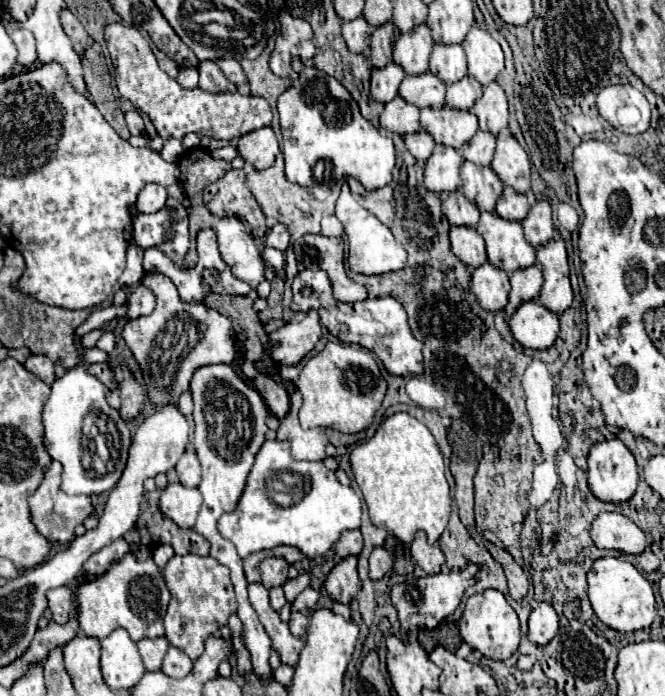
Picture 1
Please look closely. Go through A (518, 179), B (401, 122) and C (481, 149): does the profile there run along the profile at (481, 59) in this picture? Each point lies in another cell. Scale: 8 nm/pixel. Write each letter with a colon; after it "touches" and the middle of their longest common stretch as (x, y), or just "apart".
A: apart
B: apart
C: apart

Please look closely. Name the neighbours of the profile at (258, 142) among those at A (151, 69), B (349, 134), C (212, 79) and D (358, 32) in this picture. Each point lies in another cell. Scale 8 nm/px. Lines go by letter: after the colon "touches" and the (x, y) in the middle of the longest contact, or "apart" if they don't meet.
A: touches (249, 132)
B: touches (279, 143)
C: apart
D: apart

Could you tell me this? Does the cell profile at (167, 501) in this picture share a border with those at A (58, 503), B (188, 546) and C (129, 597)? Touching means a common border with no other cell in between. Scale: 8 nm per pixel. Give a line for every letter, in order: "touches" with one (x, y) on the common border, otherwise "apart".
A: apart
B: touches (168, 516)
C: apart

